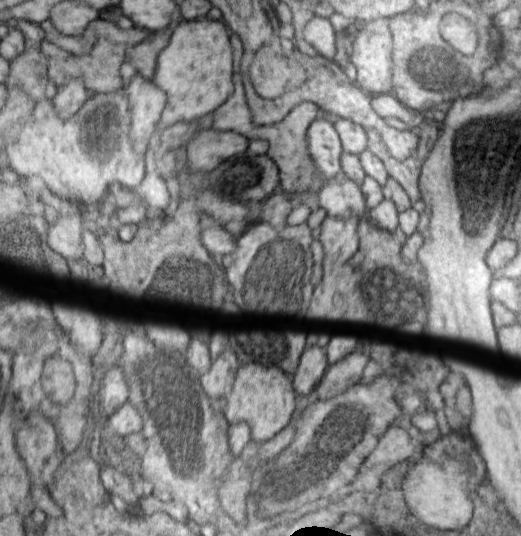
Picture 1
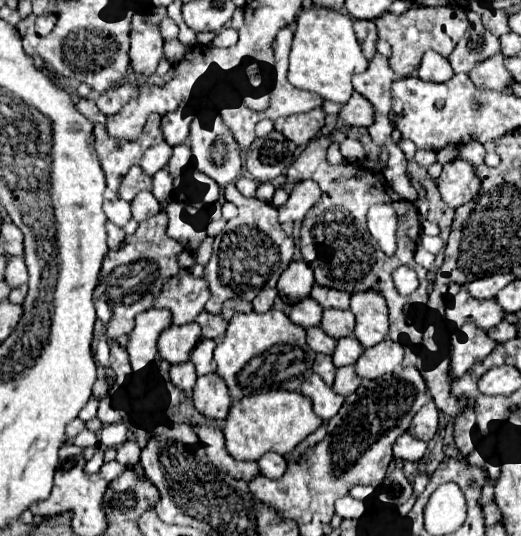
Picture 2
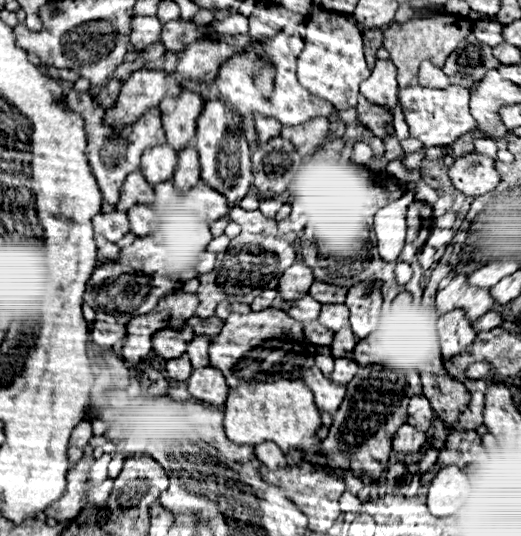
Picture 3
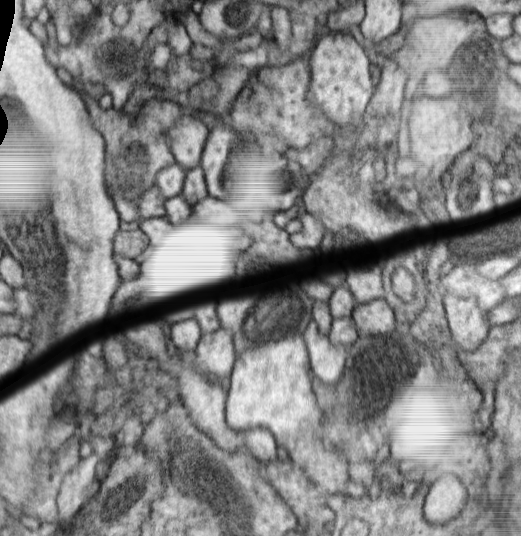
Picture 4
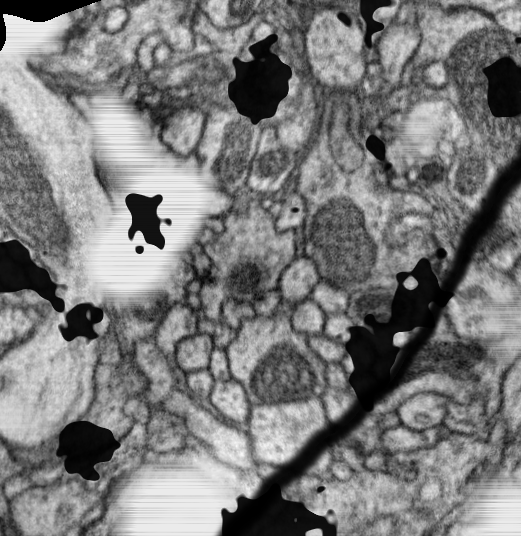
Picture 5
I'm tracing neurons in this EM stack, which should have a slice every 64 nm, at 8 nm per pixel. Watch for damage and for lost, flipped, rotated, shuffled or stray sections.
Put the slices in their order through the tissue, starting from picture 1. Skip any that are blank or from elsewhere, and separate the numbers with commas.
1, 2, 3, 4, 5

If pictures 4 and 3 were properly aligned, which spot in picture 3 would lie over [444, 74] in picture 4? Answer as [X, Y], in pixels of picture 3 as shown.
[437, 71]

